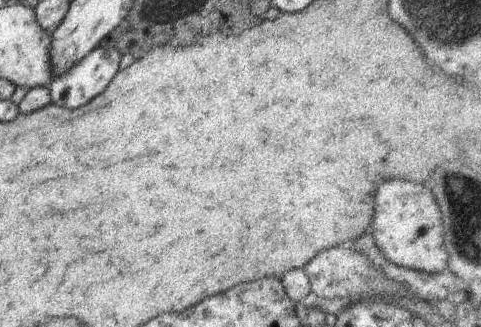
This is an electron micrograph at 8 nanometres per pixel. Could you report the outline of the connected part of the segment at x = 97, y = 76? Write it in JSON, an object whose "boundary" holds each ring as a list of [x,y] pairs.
{"boundary":[[[96,47],[90,54],[81,58],[71,69],[52,80],[48,86],[51,102],[64,108],[78,108],[88,104],[108,88],[119,71],[121,57],[122,55],[116,49]]]}

